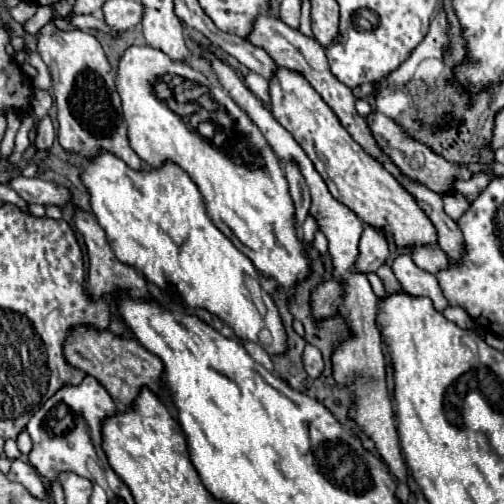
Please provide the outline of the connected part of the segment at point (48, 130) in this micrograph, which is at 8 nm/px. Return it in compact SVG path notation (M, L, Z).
M45 118L45 120L41 120L39 130L37 130L37 148L39 148L39 150L51 150L53 140L55 140L53 124L51 124L49 118Z

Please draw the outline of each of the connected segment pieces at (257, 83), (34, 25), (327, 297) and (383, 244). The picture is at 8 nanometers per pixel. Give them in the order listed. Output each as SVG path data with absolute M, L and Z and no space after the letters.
M249 72L249 76L245 76L245 82L247 82L249 90L251 90L261 102L265 102L265 104L271 102L269 82L267 82L263 76L259 76L259 74L255 74L255 72Z
M41 6L39 10L37 10L37 14L29 20L29 22L25 22L25 32L29 34L29 36L35 36L45 24L49 24L53 20L53 10L49 8L49 6Z
M339 280L323 282L311 294L311 302L313 302L315 318L327 318L327 316L335 314L339 304L343 304L343 284L339 284Z
M365 226L359 242L359 256L355 260L355 272L371 274L377 272L379 266L387 260L387 238L383 230L377 230L373 226Z

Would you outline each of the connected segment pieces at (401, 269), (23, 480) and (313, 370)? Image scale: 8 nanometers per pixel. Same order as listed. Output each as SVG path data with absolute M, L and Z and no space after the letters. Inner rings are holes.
M401 254L395 262L393 262L393 272L397 276L397 280L401 282L403 292L407 292L409 296L427 296L433 302L433 308L437 312L443 312L445 308L449 308L447 298L443 296L439 282L433 274L423 272L421 268L415 266L415 262L411 260L411 256Z
M19 458L13 460L11 462L11 472L7 476L9 476L9 480L15 480L15 482L23 484L35 498L41 498L41 500L47 498L47 488L43 484L41 476L35 472L35 468L29 462L19 460Z
M311 344L305 346L303 364L305 364L305 372L311 378L319 378L321 376L321 372L323 372L323 358L321 358L321 352L315 346L311 346Z

